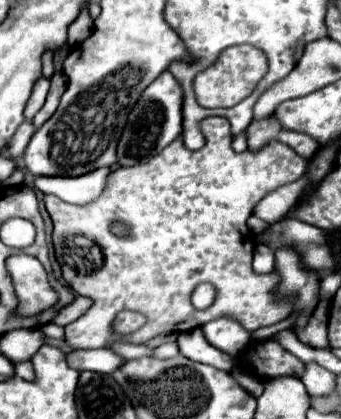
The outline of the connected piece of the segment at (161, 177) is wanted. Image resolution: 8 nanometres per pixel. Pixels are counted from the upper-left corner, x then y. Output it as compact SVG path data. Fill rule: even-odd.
M218 116L206 118L200 122L200 130L206 138L204 150L186 154L184 138L180 134L170 146L166 146L158 156L154 156L154 160L150 160L146 164L138 164L134 168L118 168L116 172L110 172L110 176L106 180L106 188L100 194L100 198L86 204L86 206L74 206L74 204L62 202L60 198L56 198L52 194L44 196L46 210L54 222L52 238L54 238L54 248L58 252L56 260L60 262L62 276L76 294L88 296L94 302L86 314L82 314L78 320L70 322L66 326L66 342L74 350L76 348L102 348L104 344L114 342L116 338L124 340L124 342L142 344L160 332L186 332L186 330L192 330L196 326L202 326L210 320L224 318L224 316L236 320L248 332L252 332L262 326L272 326L290 314L290 308L292 308L290 302L284 302L282 298L274 296L278 276L274 272L260 276L260 274L254 274L254 270L252 270L254 234L246 226L246 220L252 214L254 206L266 194L274 192L280 186L296 182L298 176L302 176L306 172L308 160L304 160L304 158L312 158L316 154L318 144L316 144L316 140L312 140L306 134L298 134L298 132L294 134L294 132L282 130L280 124L272 116L258 120L258 122L252 122L246 128L250 150L244 150L240 154L236 154L232 150L232 134L230 134L230 124L226 118L218 118ZM112 222L124 222L128 226L128 236L112 234L112 230L110 230ZM66 236L70 236L66 240L66 254L70 254L68 262L64 256L64 238ZM70 264L80 266L80 268L84 266L82 270L86 270L86 268L96 268L96 270L80 272L76 268L70 268ZM112 276L144 276L144 278L112 278ZM202 282L208 282L216 288L216 300L210 308L196 310L196 308L192 308L190 298L192 298L194 288ZM122 310L132 310L132 312L144 314L146 324L132 334L118 334L112 328L112 324L114 324L116 314Z

